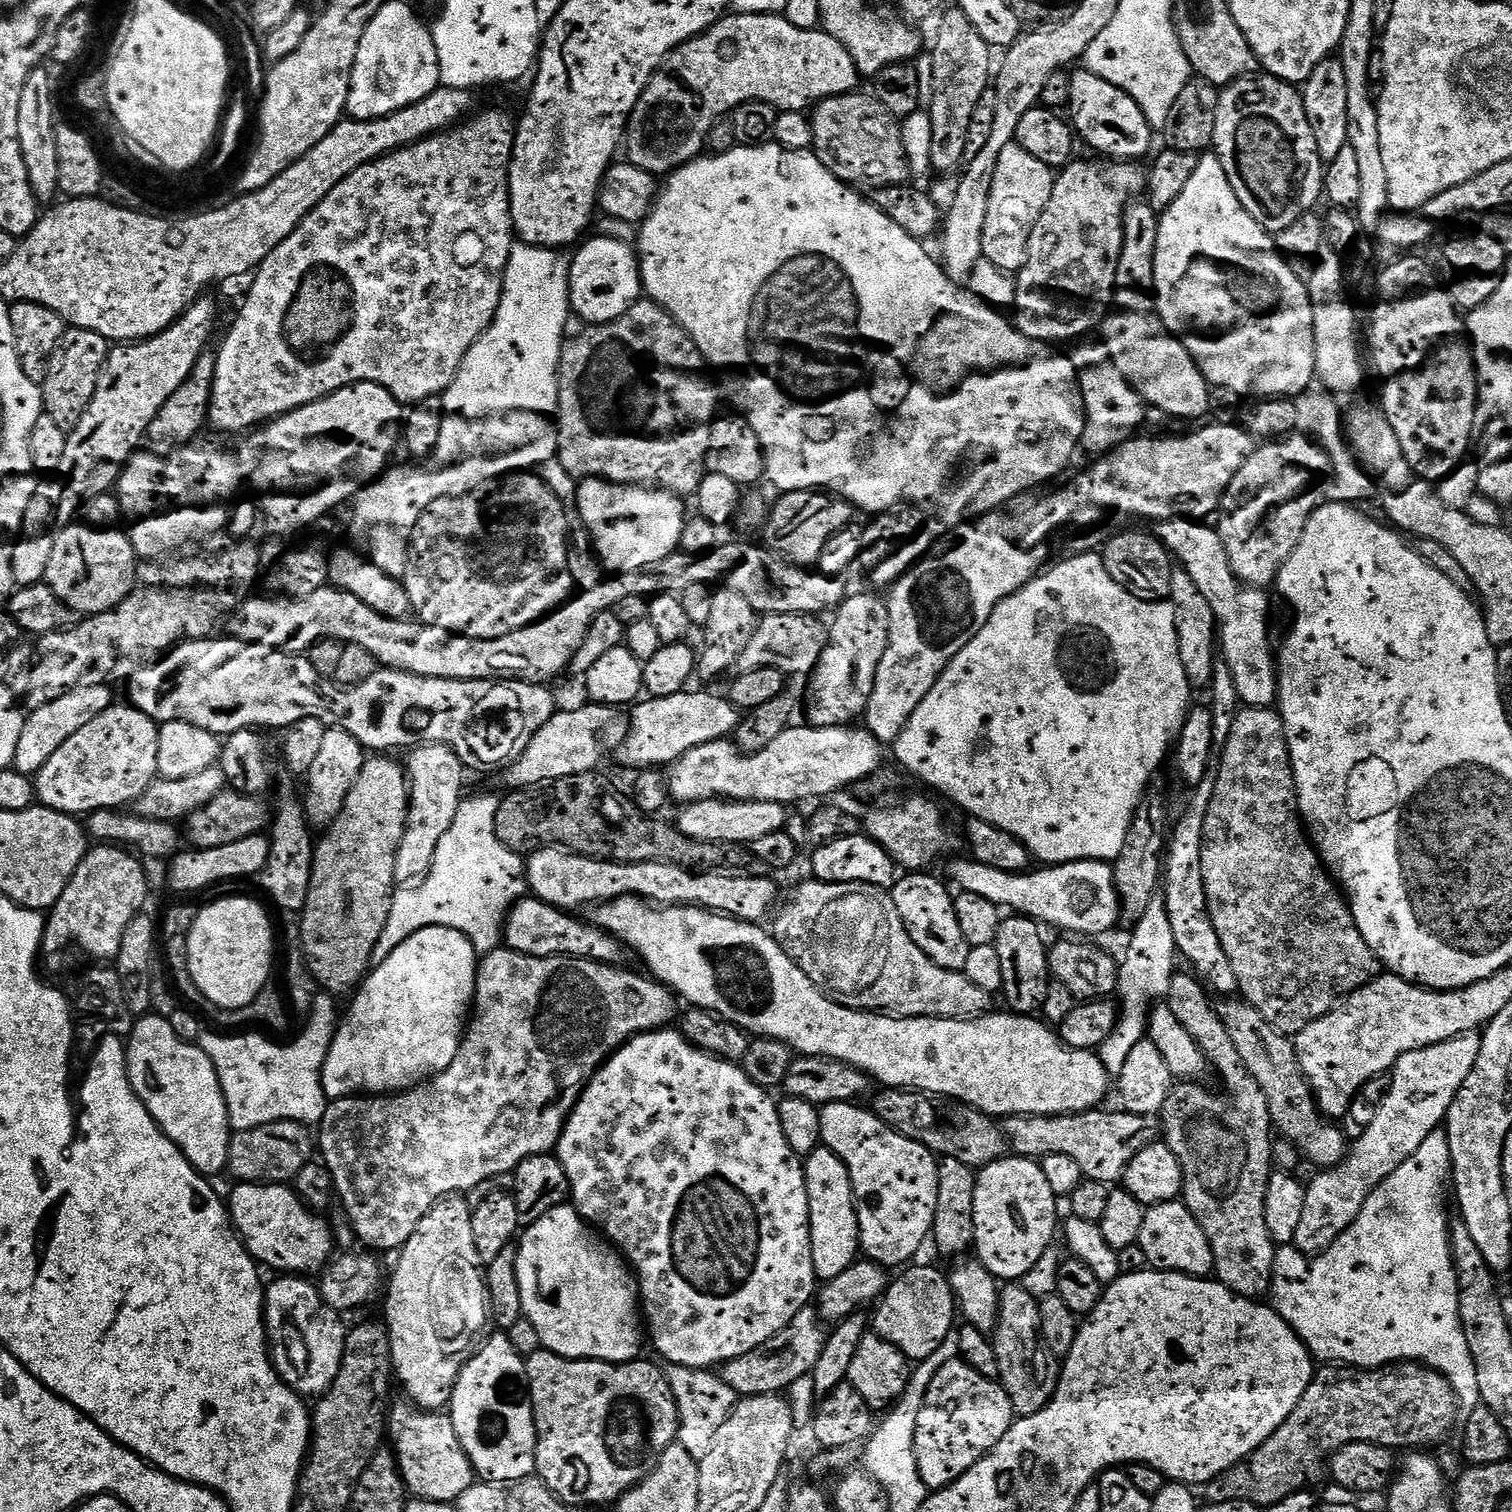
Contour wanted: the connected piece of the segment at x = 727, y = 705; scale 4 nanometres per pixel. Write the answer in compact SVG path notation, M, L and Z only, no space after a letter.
M692 691L641 699L631 709L633 712L628 720L628 733L616 752L617 762L635 770L670 766L682 754L686 754L686 750L731 737L739 729L742 716L731 700L723 695L711 696L708 692Z

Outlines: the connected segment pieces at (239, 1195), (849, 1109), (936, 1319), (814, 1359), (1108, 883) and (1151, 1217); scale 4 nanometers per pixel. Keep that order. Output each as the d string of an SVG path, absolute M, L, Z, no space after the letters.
M240 1182L235 1186L232 1204L230 1200L230 1215L253 1260L265 1269L277 1268L280 1274L323 1273L334 1256L334 1228L324 1221L323 1215L306 1207L288 1184Z
M856 1102L823 1105L820 1108L820 1138L823 1147L838 1154L838 1158L842 1158L848 1168L852 1193L856 1199L861 1249L865 1253L868 1251L867 1255L885 1269L899 1269L909 1263L907 1260L932 1235L934 1210L938 1206L938 1160L926 1146L898 1134L893 1128L883 1124L867 1107L859 1108L860 1106Z
M911 1268L904 1270L909 1270L909 1272L901 1271L899 1273L901 1276L896 1281L893 1279L887 1285L887 1289L878 1304L880 1309L876 1312L876 1320L874 1316L874 1332L886 1342L893 1344L903 1356L908 1357L909 1361L919 1362L930 1358L930 1354L938 1349L948 1332L953 1330L954 1322L952 1319L957 1319L958 1309L956 1298L952 1294L952 1287L948 1285L947 1275L943 1271L940 1273L936 1268Z
M809 1306L798 1310L794 1318L785 1328L778 1330L774 1338L766 1338L762 1346L754 1346L750 1354L742 1354L740 1358L727 1360L719 1369L719 1376L736 1392L737 1397L775 1396L783 1393L804 1376L814 1370L818 1362L818 1354L822 1354L826 1339L826 1324L815 1307Z
M965 858L956 860L948 868L947 879L953 885L957 884L960 892L978 894L978 898L986 898L994 902L1001 910L1011 910L1013 913L1028 917L1029 920L1041 925L1053 924L1056 928L1065 928L1068 932L1081 932L1084 936L1100 936L1112 927L1117 927L1120 919L1120 895L1116 893L1116 873L1111 863L1103 860L1075 860L1069 864L1053 864L1040 866L1026 872L1007 872L994 870L994 866L979 864L977 860Z
M1179 1199L1151 1205L1142 1218L1138 1248L1144 1251L1153 1269L1162 1272L1181 1272L1183 1276L1208 1278L1213 1275L1216 1263L1206 1230L1194 1218L1191 1207L1180 1204Z

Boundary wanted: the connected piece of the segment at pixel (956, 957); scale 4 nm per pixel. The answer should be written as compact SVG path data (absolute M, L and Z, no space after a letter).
M904 874L897 879L890 889L890 895L910 938L938 966L942 966L947 972L963 972L968 957L968 943L962 938L962 926L958 926L958 914L954 903L953 893L948 893L949 885L943 879L935 880L932 874Z

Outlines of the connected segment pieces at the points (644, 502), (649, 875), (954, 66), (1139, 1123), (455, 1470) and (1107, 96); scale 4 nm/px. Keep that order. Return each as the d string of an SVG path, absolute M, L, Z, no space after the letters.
M584 478L579 484L578 519L588 529L596 555L609 573L633 572L679 549L686 519L681 497L651 486L615 484L599 478Z
M559 846L539 848L526 860L526 879L531 895L561 910L576 910L572 908L584 908L587 904L599 906L614 898L638 896L657 906L690 904L707 908L709 912L721 912L736 920L763 921L763 916L773 911L776 884L764 876L740 875L744 874L729 874L724 870L692 872L677 864L653 860L620 864L616 860L596 860L593 856L581 856L578 852L570 852Z
M949 7L943 16L936 45L932 48L932 105L927 105L926 111L932 127L932 168L952 172L960 163L960 167L965 163L964 151L970 134L970 122L974 118L974 106L978 106L978 98L982 98L994 76L994 52L982 34L974 30L961 8Z
M1123 1110L1104 1111L1071 1112L1065 1116L1006 1116L1002 1127L1015 1155L1025 1158L1066 1155L1078 1164L1084 1178L1112 1186L1147 1144L1157 1143L1158 1120L1156 1116L1139 1116Z
M411 1402L404 1404L393 1403L386 1417L386 1436L392 1445L391 1451L396 1457L396 1464L400 1467L400 1473L404 1479L404 1487L415 1499L433 1500L434 1502L446 1502L451 1504L470 1486L477 1483L476 1469L472 1467L470 1458L454 1430L454 1422L451 1415L440 1410L425 1410L417 1408Z
M1087 70L1079 71L1071 73L1070 76L1072 81L1070 120L1079 139L1081 136L1090 147L1105 152L1105 154L1100 153L1105 157L1119 158L1124 162L1136 162L1141 159L1139 156L1146 155L1148 151L1151 153L1154 129L1149 126L1146 114L1142 114L1138 102L1134 102L1130 94L1118 90L1118 86L1098 78L1098 74Z

